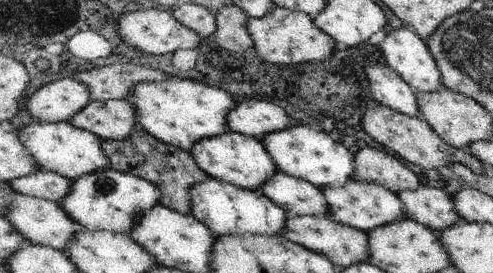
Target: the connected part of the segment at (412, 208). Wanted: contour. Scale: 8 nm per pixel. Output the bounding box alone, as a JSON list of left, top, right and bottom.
[397,186,461,233]

